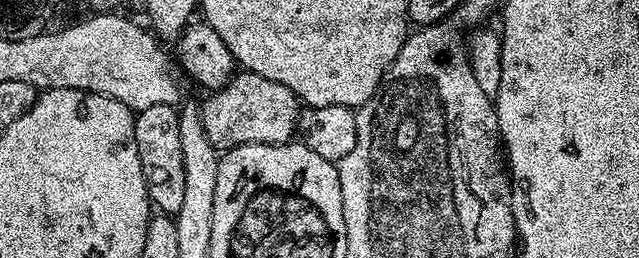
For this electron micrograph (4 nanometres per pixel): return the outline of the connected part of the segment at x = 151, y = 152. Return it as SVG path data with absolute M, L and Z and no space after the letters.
M171 105L146 107L136 113L134 141L138 143L138 159L142 159L142 175L146 179L148 200L161 214L182 211L186 195L186 167L182 163L180 114Z

